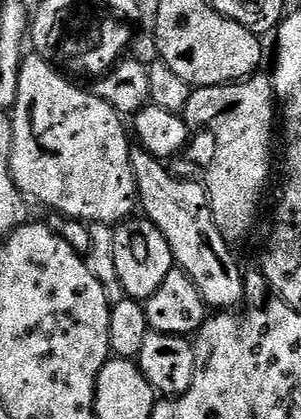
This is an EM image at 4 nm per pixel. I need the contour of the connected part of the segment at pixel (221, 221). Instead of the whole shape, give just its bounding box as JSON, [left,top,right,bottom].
[182,73,278,243]

